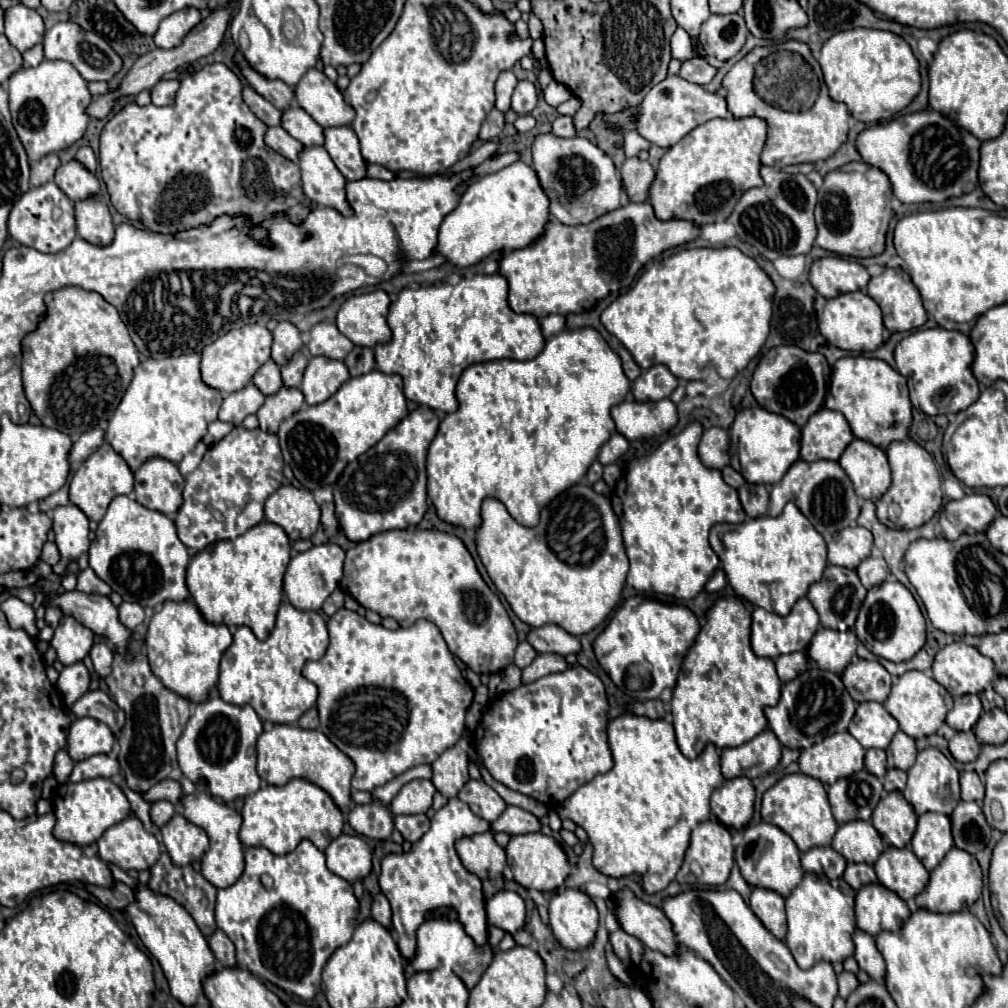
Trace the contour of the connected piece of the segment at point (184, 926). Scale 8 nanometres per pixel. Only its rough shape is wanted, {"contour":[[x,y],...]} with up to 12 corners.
{"contour":[[148,886],[124,914],[192,1006],[214,954],[192,916]]}

